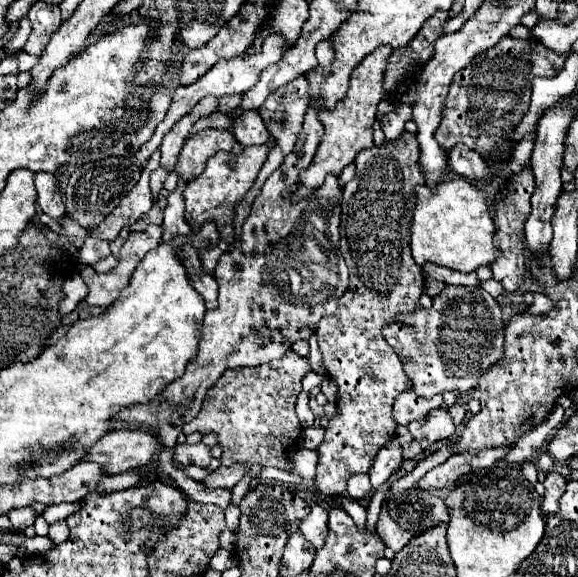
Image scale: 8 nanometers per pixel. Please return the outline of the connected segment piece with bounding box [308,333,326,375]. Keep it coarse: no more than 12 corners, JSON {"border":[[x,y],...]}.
{"border":[[315,333],[309,338],[312,371],[324,375],[324,361]]}

